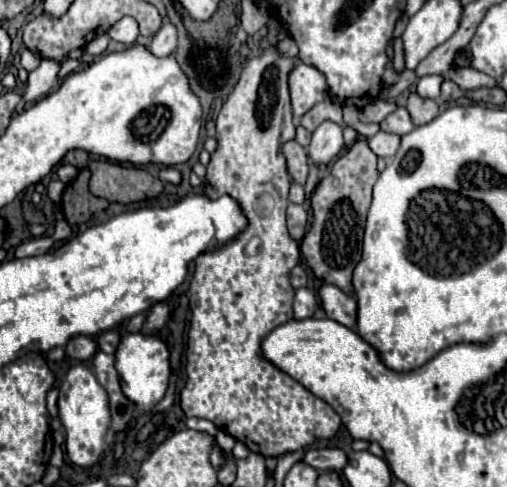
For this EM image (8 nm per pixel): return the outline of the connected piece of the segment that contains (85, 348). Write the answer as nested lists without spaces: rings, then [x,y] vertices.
[[[73,336],[67,346],[65,346],[65,352],[75,358],[75,360],[81,360],[81,362],[87,362],[93,358],[93,354],[97,352],[97,344],[93,342],[93,338],[89,336]]]

